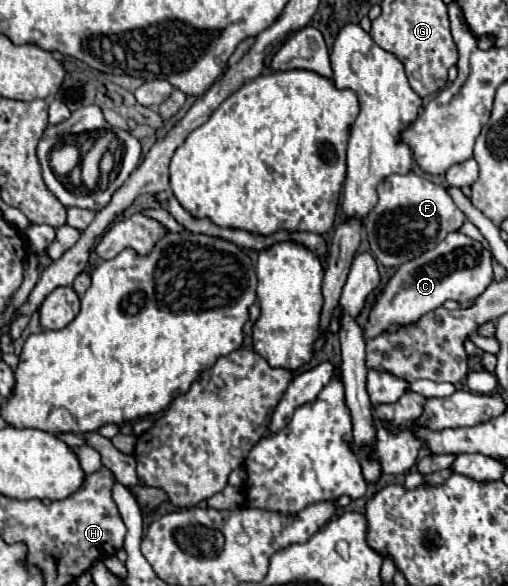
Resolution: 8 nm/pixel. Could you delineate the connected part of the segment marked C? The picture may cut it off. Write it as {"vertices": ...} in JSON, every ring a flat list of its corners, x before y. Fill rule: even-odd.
{"vertices":[[462,232,448,234,434,250,424,252,422,256,402,264,386,282,384,290,378,294,366,326,364,326,364,340,372,340,386,332,392,324,412,324,416,318,442,306,446,300,468,302,480,296,486,286,492,282,492,264,490,252,484,250,476,240,468,238]]}

